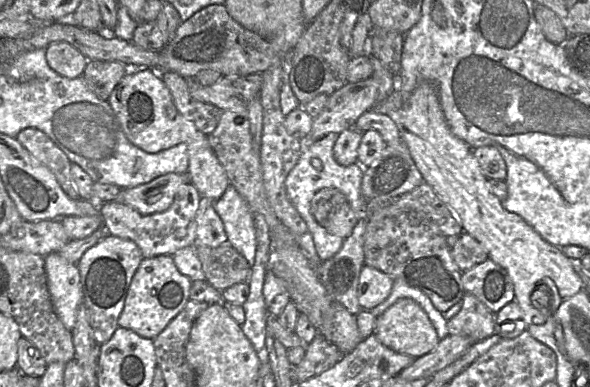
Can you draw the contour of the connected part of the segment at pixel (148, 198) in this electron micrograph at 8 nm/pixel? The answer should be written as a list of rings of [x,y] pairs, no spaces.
[[[169,173],[161,175],[148,183],[123,188],[114,201],[129,205],[141,214],[163,212],[170,207],[179,188],[185,183],[191,183],[188,174]]]

